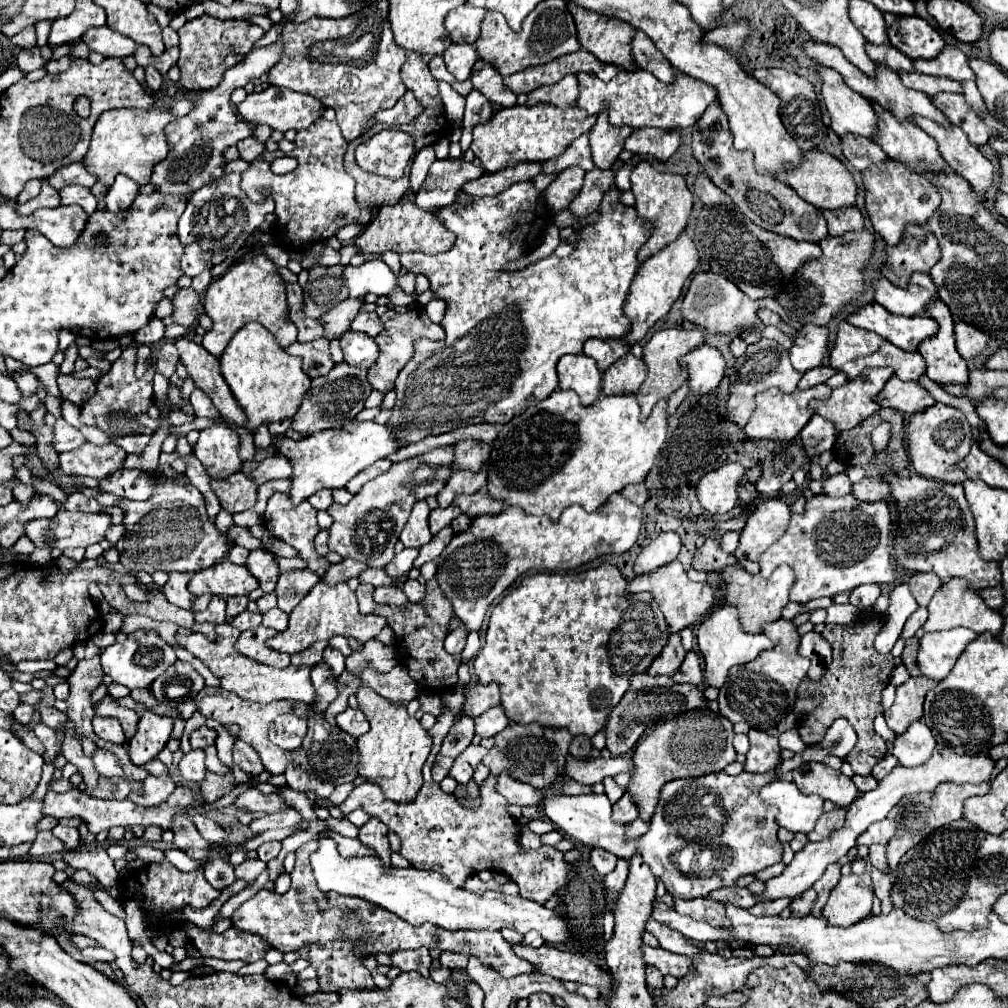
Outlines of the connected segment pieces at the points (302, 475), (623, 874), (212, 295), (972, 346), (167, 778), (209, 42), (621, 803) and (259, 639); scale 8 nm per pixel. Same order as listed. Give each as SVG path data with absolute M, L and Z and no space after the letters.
M352 420L344 428L322 430L318 434L306 436L300 442L294 442L282 434L282 436L278 436L276 444L278 444L278 450L284 452L284 456L288 456L292 460L292 466L294 466L294 474L290 478L292 480L290 498L296 506L318 490L344 488L346 482L350 478L354 478L358 472L362 472L376 460L386 458L402 448L398 444L398 440L394 438L394 430L388 424L378 424L374 420L370 420L370 422Z
M620 858L616 870L610 872L608 876L604 876L604 886L606 886L606 888L612 888L612 892L620 892L620 890L624 888L624 884L626 884L628 872L630 872L630 862Z
M264 252L250 254L248 258L238 260L224 276L216 278L206 290L204 310L214 320L214 328L206 332L202 346L214 356L220 356L228 340L234 336L234 332L252 320L258 320L264 328L268 328L278 338L278 344L284 348L296 342L296 336L298 336L296 326L288 320L284 280L278 274L278 266Z
M958 322L954 332L956 332L956 348L966 362L980 356L986 350L988 340L990 340L984 332L980 332L978 328L964 324L964 322Z
M164 774L164 776L148 776L144 780L144 792L148 792L148 796L128 796L134 804L140 804L140 806L158 806L158 804L164 804L168 800L168 796L174 792L176 788L176 782L172 780L170 774Z
M208 14L186 22L180 30L180 58L178 68L182 72L180 84L190 92L204 92L216 88L224 72L246 58L254 44L264 36L260 26L248 24L246 20L218 20Z
M624 794L616 804L614 804L614 814L612 818L616 822L622 822L622 824L630 824L632 820L638 818L638 806L636 802L632 802L632 796L630 794Z
M266 626L248 628L238 638L238 644L236 644L238 652L248 654L248 658L260 660L262 664L268 664L272 668L286 668L286 666L290 666L290 654L276 652L276 650L266 646L266 640L270 638L270 634L272 632Z

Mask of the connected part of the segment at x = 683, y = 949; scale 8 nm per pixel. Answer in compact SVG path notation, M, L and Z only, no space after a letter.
M652 918L646 922L646 930L652 932L652 934L658 938L658 942L660 942L660 946L662 946L664 950L672 950L672 952L678 952L678 954L686 954L688 958L692 958L692 956L698 954L698 950L700 950L696 944L692 944L690 940L686 940L686 938L680 936L678 932L668 930L662 922L656 922L656 920L652 920Z

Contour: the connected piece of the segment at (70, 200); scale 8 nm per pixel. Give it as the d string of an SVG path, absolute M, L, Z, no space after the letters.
M68 186L68 188L60 190L60 198L62 198L62 204L78 204L78 206L82 206L88 216L96 210L96 204L98 204L94 194L84 186Z

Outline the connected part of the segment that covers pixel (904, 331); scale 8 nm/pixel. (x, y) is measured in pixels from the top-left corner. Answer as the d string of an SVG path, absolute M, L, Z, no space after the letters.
M868 304L860 308L856 314L848 318L852 326L876 332L884 340L892 342L894 346L902 350L918 350L918 346L936 336L938 332L938 322L926 316L914 316L914 318L904 318L904 316L892 316L884 306L880 304Z

